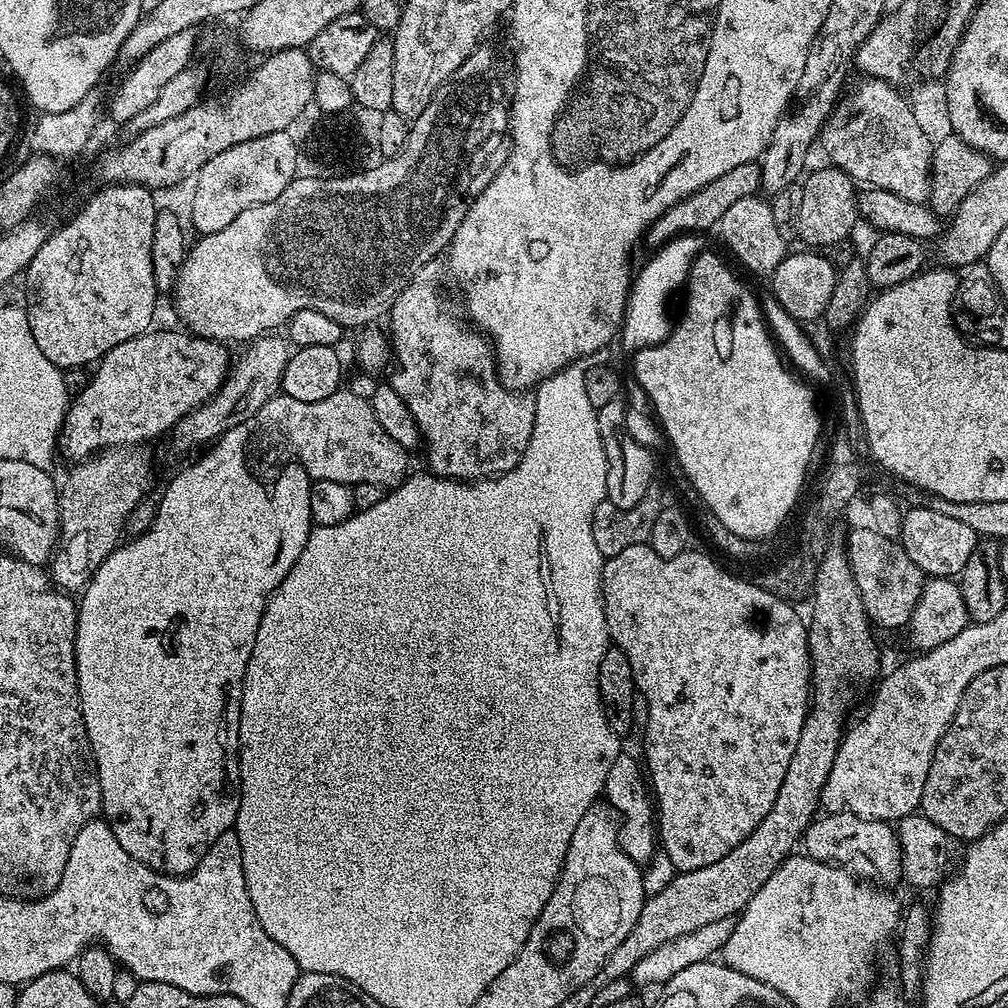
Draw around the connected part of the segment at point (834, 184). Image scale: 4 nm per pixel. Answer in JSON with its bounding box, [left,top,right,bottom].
[796,166,858,250]

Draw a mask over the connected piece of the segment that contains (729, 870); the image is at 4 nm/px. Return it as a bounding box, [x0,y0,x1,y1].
[600,748,818,986]

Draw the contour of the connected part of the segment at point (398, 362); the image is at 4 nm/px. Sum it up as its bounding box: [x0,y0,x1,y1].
[387,262,536,482]

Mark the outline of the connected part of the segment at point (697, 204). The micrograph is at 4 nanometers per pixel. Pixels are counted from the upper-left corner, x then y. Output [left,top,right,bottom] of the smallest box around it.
[642,162,761,250]

